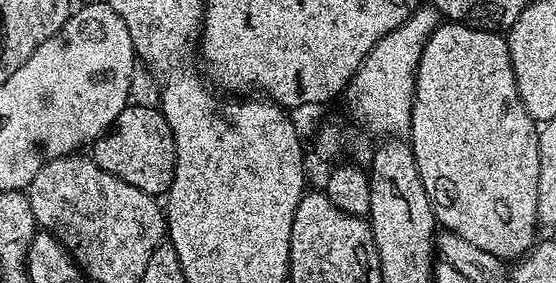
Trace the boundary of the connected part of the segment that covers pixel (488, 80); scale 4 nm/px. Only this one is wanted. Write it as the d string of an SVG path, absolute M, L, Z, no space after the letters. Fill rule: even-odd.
M441 22L430 34L426 46L422 50L422 58L418 62L416 71L416 93L412 99L412 126L410 129L410 143L414 150L414 162L418 166L418 174L422 178L422 186L426 186L426 198L430 198L432 213L436 216L436 223L441 229L453 232L466 238L479 249L494 254L505 262L515 262L524 253L532 249L537 243L536 228L538 221L538 174L540 173L540 134L537 121L522 106L522 98L518 94L518 86L514 78L514 66L510 62L508 41L499 31L487 28L474 28L470 24L455 22Z

